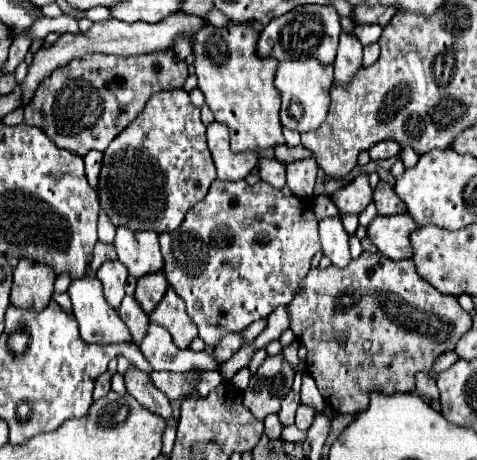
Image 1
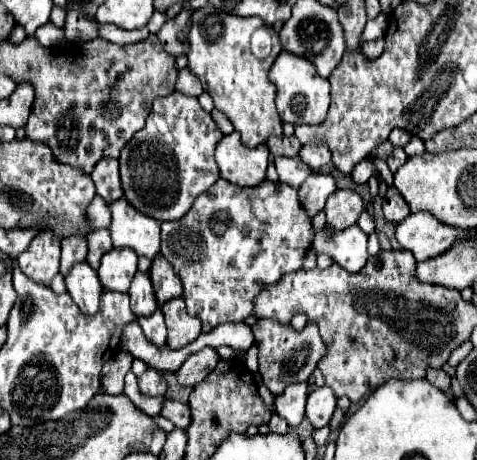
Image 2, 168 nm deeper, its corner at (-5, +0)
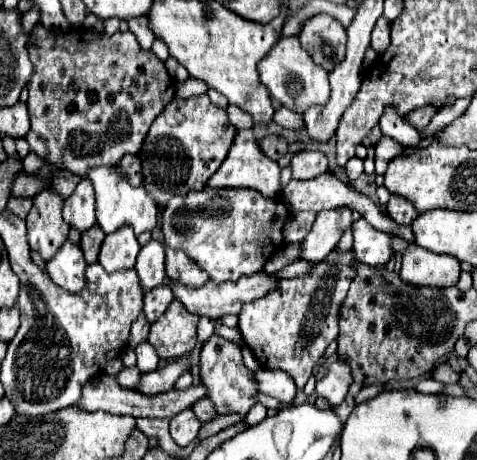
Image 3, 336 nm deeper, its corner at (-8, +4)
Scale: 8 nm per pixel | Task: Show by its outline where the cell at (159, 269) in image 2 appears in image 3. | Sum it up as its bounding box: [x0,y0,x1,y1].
[166,248,206,286]

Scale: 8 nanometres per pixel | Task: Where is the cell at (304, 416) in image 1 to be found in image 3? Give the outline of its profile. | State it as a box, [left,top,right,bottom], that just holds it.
[316,362,352,406]

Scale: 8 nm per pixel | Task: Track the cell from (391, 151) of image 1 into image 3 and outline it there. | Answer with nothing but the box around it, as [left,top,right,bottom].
[406,106,436,132]

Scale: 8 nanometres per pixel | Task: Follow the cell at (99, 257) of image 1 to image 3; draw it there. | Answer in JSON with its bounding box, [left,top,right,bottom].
[80,226,106,264]

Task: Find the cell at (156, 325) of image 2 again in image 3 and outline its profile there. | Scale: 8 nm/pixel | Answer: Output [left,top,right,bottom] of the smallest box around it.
[144,284,174,322]

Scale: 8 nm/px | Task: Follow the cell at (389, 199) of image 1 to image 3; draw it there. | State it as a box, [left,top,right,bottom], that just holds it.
[386,194,418,226]

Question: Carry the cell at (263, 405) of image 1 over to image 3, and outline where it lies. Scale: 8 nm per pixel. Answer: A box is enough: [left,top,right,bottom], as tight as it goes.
[238,252,356,390]

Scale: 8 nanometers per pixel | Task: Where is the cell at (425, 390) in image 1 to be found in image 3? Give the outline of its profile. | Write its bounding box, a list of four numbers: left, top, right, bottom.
[432,362,460,384]

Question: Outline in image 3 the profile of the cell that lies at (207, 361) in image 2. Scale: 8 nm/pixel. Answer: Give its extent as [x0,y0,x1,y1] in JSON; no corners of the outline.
[138,354,192,394]

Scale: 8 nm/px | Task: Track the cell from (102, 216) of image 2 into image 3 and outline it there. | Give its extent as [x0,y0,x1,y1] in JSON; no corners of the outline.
[62,178,96,232]

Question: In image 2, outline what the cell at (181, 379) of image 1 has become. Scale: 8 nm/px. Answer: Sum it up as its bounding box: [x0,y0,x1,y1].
[137,368,167,396]

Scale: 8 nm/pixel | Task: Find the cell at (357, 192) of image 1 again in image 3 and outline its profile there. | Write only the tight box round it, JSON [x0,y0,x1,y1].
[302,206,352,262]

